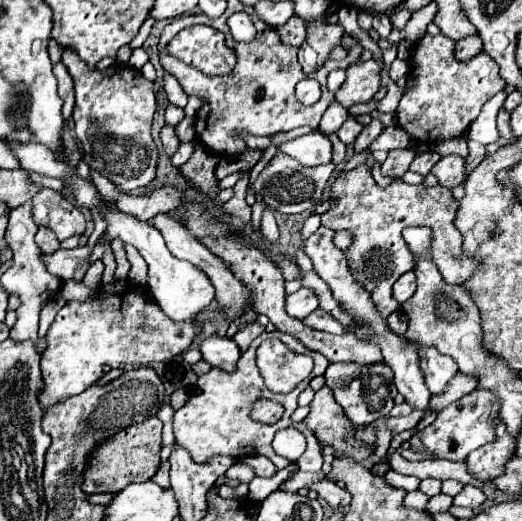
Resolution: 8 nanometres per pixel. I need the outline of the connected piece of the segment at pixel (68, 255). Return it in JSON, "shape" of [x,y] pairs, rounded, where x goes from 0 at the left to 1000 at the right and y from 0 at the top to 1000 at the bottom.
{"shape":[[[178,407],[176,417],[182,438],[163,472],[149,472],[144,478],[113,478],[102,489],[79,489],[94,524],[113,528],[121,536],[144,536],[144,539],[159,536],[163,520],[170,516],[170,509],[163,505],[163,493],[178,482],[180,472],[203,440],[203,426],[190,407]]]}

